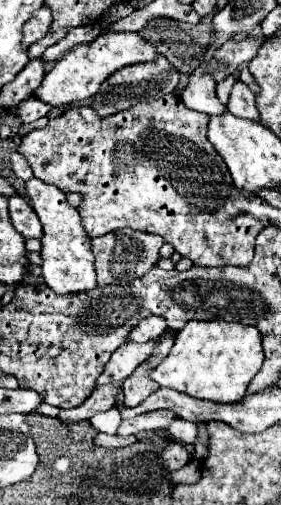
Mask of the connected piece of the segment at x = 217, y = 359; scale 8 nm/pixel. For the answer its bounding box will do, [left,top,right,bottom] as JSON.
[151,321,263,403]

